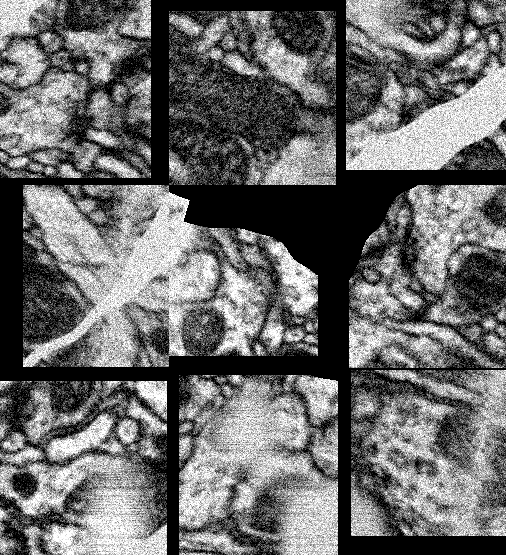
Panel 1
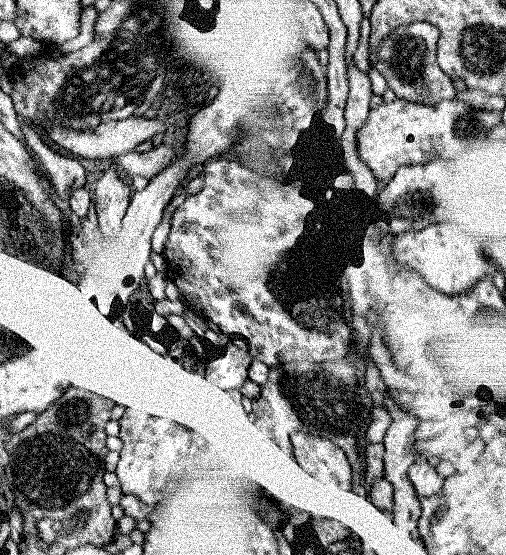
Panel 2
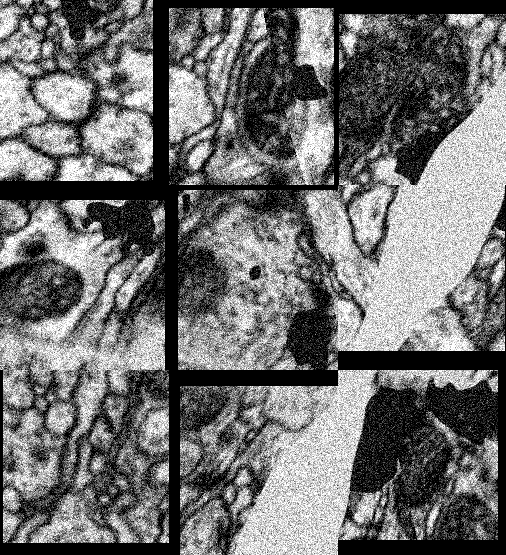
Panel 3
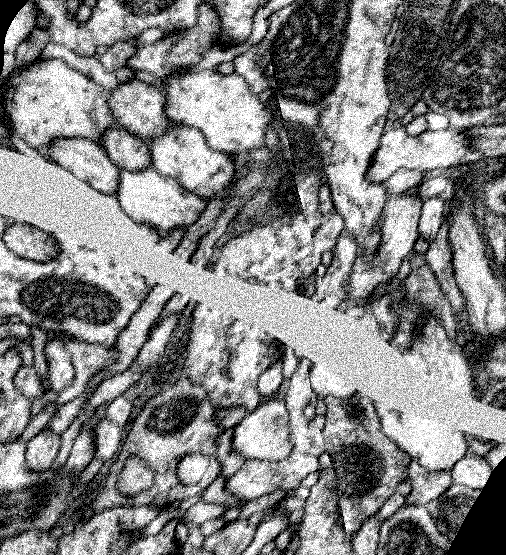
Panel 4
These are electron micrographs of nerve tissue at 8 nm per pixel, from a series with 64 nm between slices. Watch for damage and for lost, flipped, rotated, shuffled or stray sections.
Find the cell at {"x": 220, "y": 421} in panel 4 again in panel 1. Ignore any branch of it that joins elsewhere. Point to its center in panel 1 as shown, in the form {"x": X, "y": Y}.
{"x": 52, "y": 42}

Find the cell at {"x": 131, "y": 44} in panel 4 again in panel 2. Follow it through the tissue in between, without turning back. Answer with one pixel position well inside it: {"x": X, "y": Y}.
{"x": 479, "y": 100}

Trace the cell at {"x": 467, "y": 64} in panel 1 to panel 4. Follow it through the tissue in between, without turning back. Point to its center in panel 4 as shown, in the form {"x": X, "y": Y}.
{"x": 61, "y": 370}

